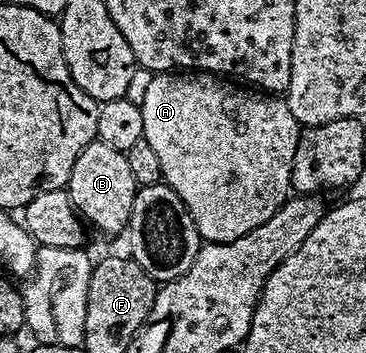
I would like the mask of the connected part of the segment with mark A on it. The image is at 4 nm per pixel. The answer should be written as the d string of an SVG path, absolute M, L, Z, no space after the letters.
M157 72L150 78L153 79L139 97L145 139L159 155L165 185L183 200L202 240L239 240L239 236L247 236L247 232L259 228L259 224L267 224L291 194L299 123L291 116L288 101L269 92L246 88L212 72Z

